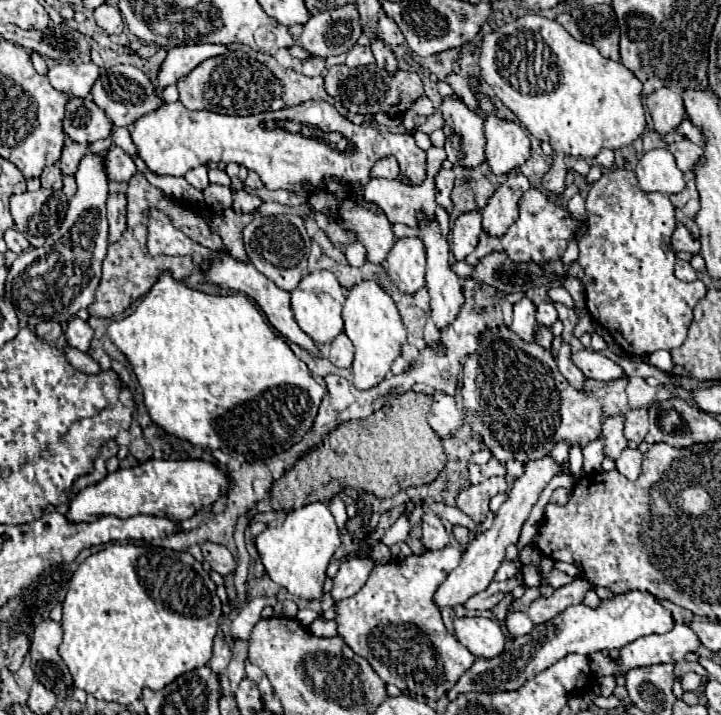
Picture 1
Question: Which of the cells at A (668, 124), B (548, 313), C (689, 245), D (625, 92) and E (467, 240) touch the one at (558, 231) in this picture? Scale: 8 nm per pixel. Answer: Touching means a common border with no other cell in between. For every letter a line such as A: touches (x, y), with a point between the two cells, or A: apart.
A: apart
B: apart
C: apart
D: touches (547, 192)
E: touches (476, 247)

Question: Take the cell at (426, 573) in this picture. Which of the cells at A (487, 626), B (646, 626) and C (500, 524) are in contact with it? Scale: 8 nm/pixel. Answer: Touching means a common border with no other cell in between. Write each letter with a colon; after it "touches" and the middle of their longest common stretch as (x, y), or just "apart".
A: touches (465, 646)
B: touches (462, 675)
C: touches (445, 579)

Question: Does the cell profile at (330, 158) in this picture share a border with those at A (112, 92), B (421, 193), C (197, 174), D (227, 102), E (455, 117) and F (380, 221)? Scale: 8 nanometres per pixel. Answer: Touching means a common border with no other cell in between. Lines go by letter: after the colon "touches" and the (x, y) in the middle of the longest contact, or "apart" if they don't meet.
A: touches (145, 114)
B: touches (368, 199)
C: touches (194, 167)
D: touches (220, 113)
E: apart
F: touches (364, 207)

